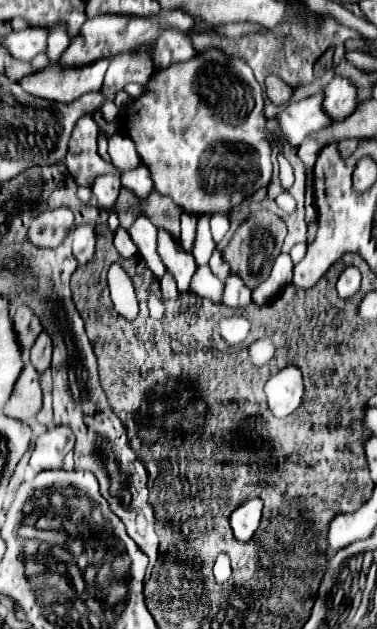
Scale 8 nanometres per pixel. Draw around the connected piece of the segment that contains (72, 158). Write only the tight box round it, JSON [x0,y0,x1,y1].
[63,116,121,186]

